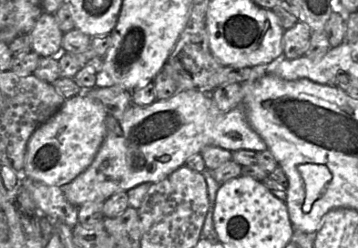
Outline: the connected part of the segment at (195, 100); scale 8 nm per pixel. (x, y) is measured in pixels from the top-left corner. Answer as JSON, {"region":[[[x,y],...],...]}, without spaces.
{"region":[[[184,90],[169,99],[156,100],[144,107],[132,104],[121,115],[108,116],[105,138],[93,162],[70,183],[59,187],[63,189],[66,199],[77,207],[86,202],[105,202],[118,191],[128,191],[141,183],[155,183],[165,179],[205,146],[217,146],[231,152],[251,150],[259,153],[267,149],[263,139],[250,126],[244,104],[229,112],[222,112],[211,94],[202,90]]]}

